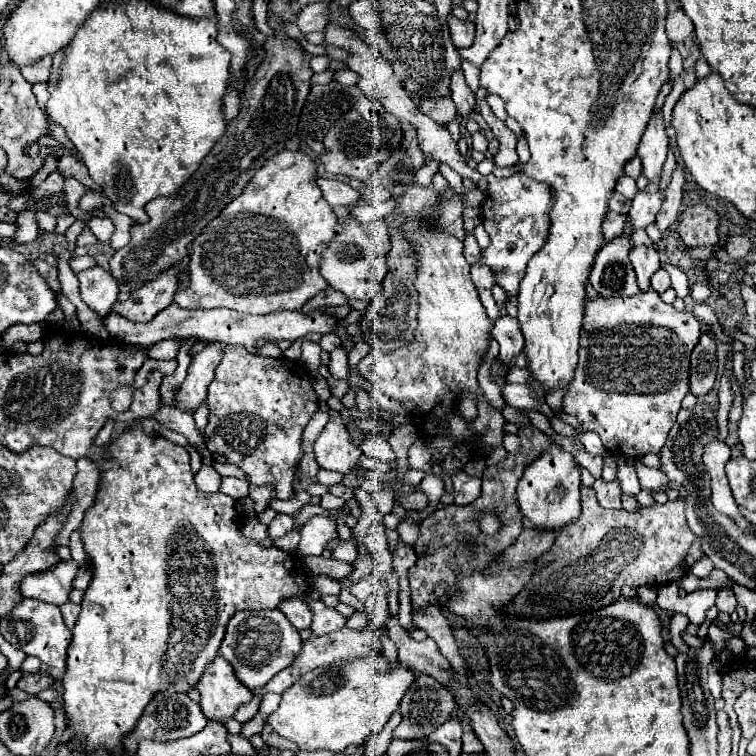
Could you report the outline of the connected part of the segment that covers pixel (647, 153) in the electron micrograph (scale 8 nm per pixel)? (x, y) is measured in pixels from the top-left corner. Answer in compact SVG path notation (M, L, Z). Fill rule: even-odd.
M656 110L650 116L650 122L638 144L638 156L642 158L642 170L648 176L648 180L654 180L662 174L662 164L668 152L668 136L664 130L664 116L660 110Z

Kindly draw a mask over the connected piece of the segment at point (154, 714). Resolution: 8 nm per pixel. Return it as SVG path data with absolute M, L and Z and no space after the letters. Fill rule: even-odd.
M156 692L156 698L148 702L148 706L144 708L136 728L126 734L122 738L124 748L128 750L128 754L134 754L138 748L138 742L142 738L152 738L152 740L176 740L176 738L186 738L192 736L196 732L200 732L206 726L208 720L204 720L202 712L200 712L200 704L192 702L186 694L178 694L178 692Z

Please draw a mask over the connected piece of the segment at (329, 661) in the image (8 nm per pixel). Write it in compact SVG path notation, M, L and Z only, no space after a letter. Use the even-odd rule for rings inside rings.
M366 626L364 630L350 630L350 628L342 628L342 630L336 630L328 636L310 636L308 640L302 642L302 652L300 656L294 660L294 664L290 668L286 668L284 672L280 672L270 684L266 684L264 688L258 688L258 690L252 690L254 694L262 696L264 692L278 692L282 694L288 686L292 686L304 672L312 670L312 668L318 668L318 666L332 666L334 660L348 660L348 658L364 658L368 656L372 650L376 650L380 644L374 636L374 632Z

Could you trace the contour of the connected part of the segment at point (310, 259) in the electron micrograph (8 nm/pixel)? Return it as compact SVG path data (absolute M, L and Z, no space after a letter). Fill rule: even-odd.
M284 150L272 156L244 192L218 214L208 228L192 242L188 260L188 288L178 290L174 302L180 308L232 308L244 314L268 314L280 310L300 310L306 300L328 288L320 276L320 254L336 234L338 218L332 206L322 198L316 184L314 160L296 150Z

